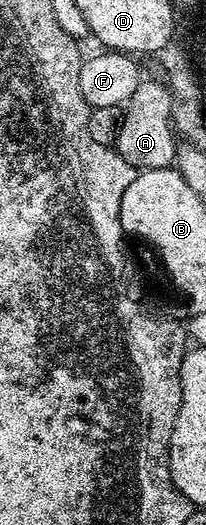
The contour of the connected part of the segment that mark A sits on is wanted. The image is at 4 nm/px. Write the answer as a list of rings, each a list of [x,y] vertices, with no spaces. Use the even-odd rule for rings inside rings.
[[[140,79],[137,90],[125,105],[121,130],[116,144],[117,151],[129,166],[148,172],[169,168],[176,163],[177,133],[172,125],[172,93],[166,83]]]

